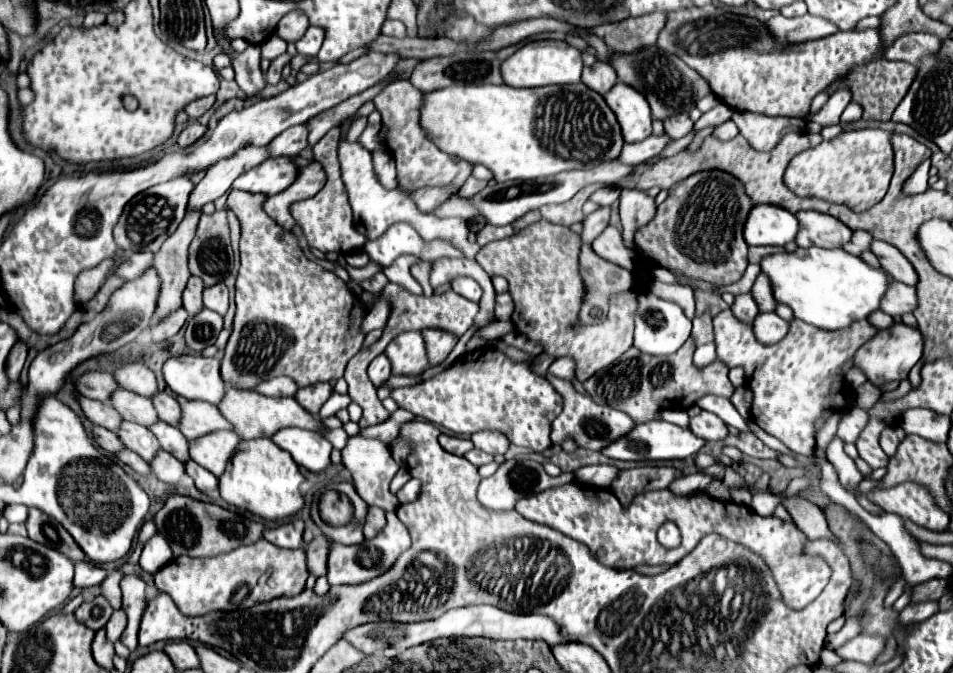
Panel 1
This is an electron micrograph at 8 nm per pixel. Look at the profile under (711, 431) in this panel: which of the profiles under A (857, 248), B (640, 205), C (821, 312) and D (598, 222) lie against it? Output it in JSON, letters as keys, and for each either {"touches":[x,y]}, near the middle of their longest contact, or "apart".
{"A":"apart","B":"apart","C":"apart","D":"apart"}

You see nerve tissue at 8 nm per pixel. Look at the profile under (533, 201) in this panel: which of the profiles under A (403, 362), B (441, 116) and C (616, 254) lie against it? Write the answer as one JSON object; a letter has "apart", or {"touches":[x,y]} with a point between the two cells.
{"A":"apart","B":{"touches":[555,173]},"C":"apart"}

